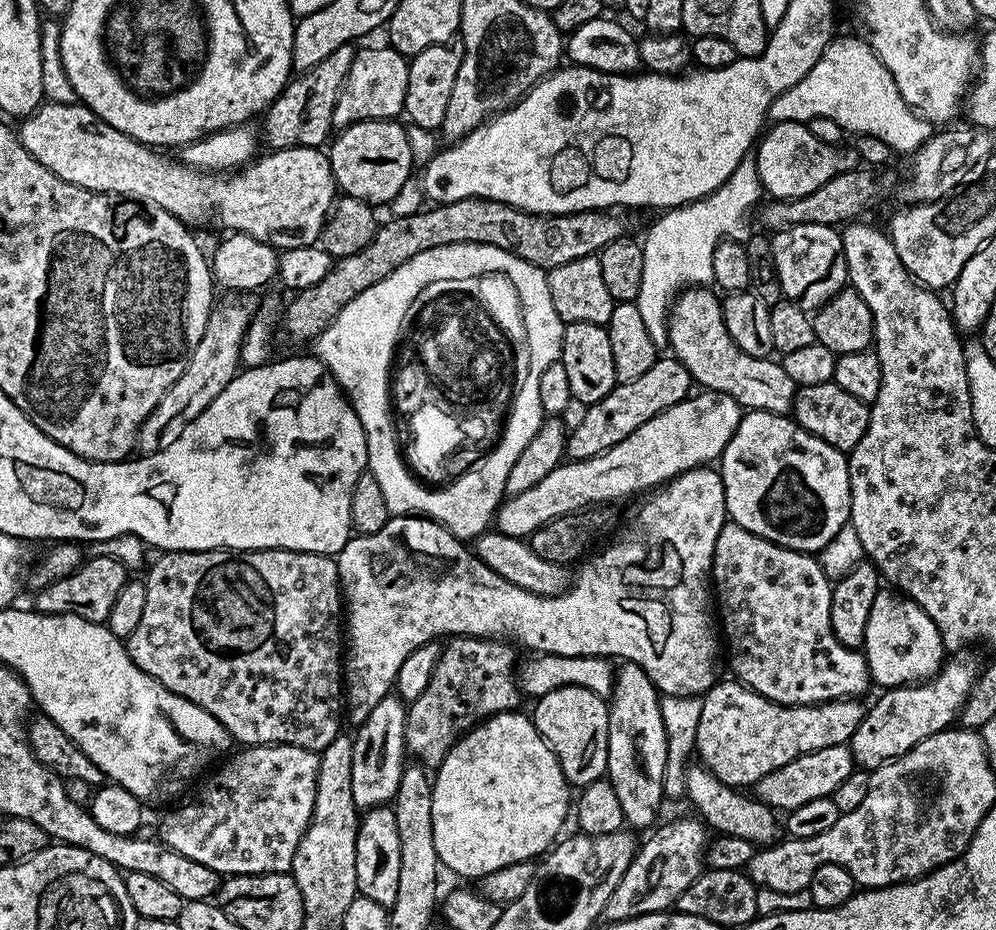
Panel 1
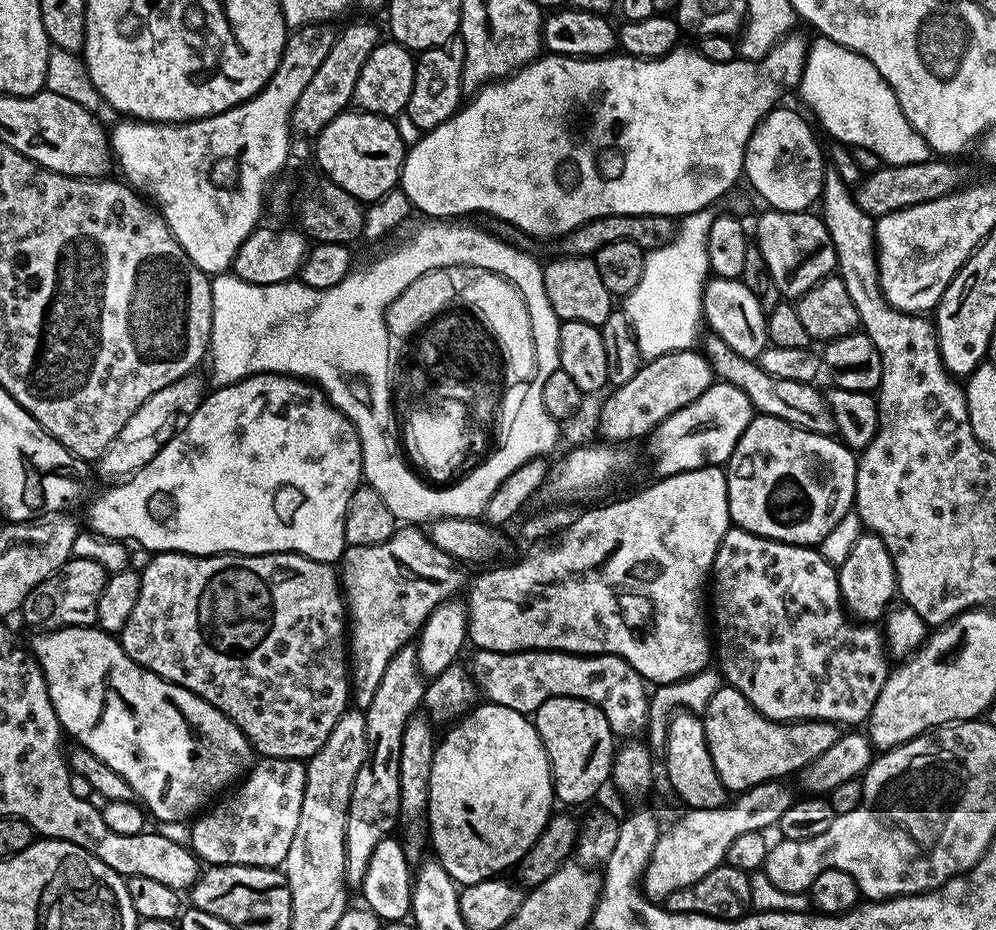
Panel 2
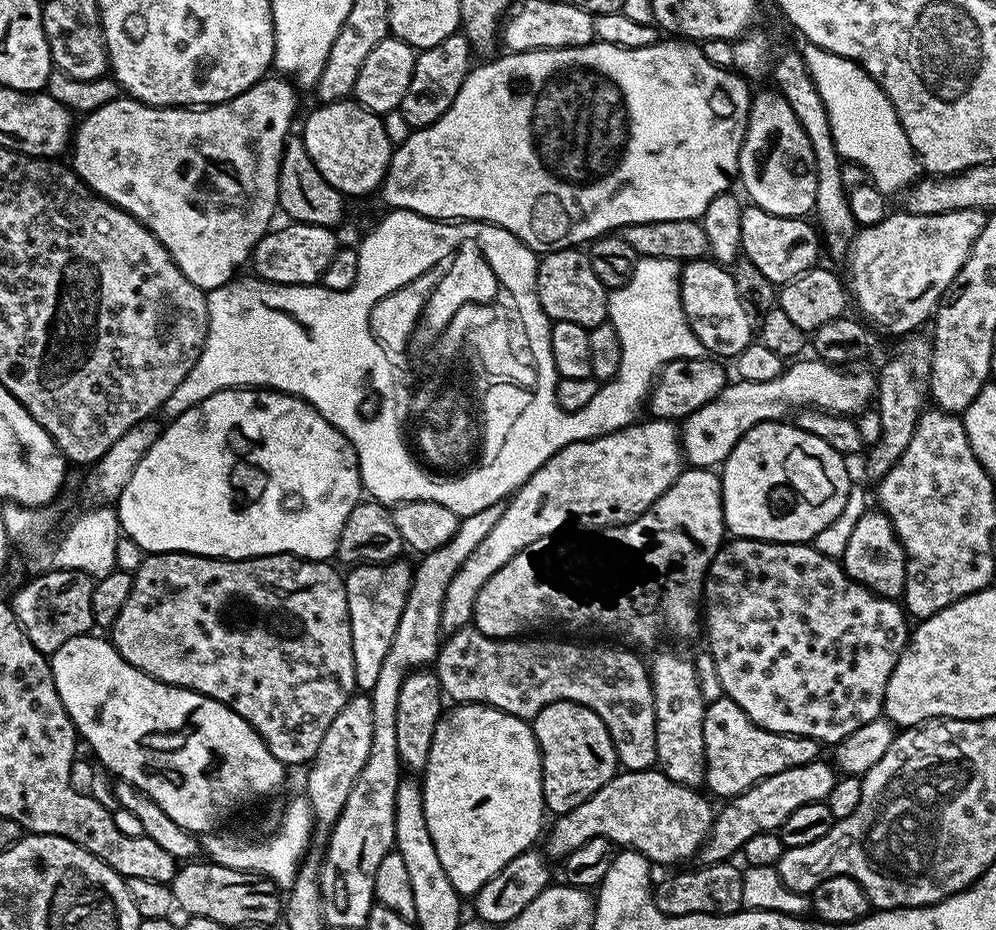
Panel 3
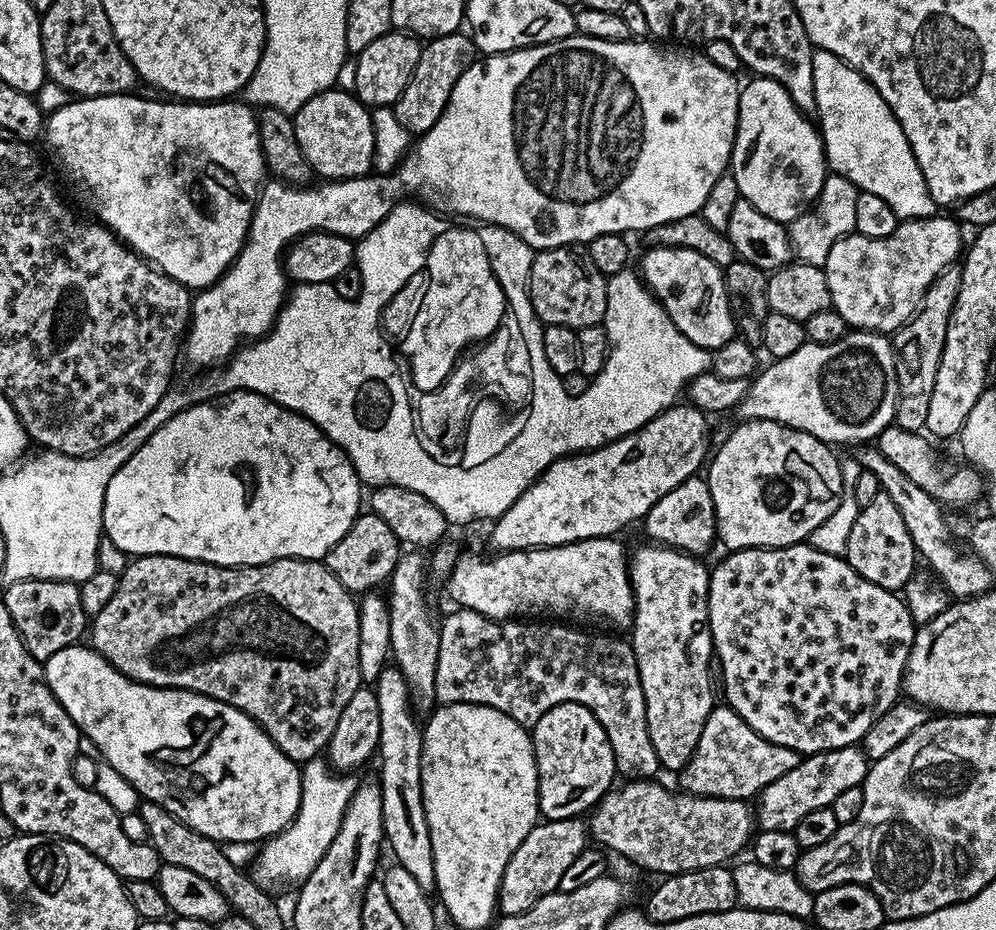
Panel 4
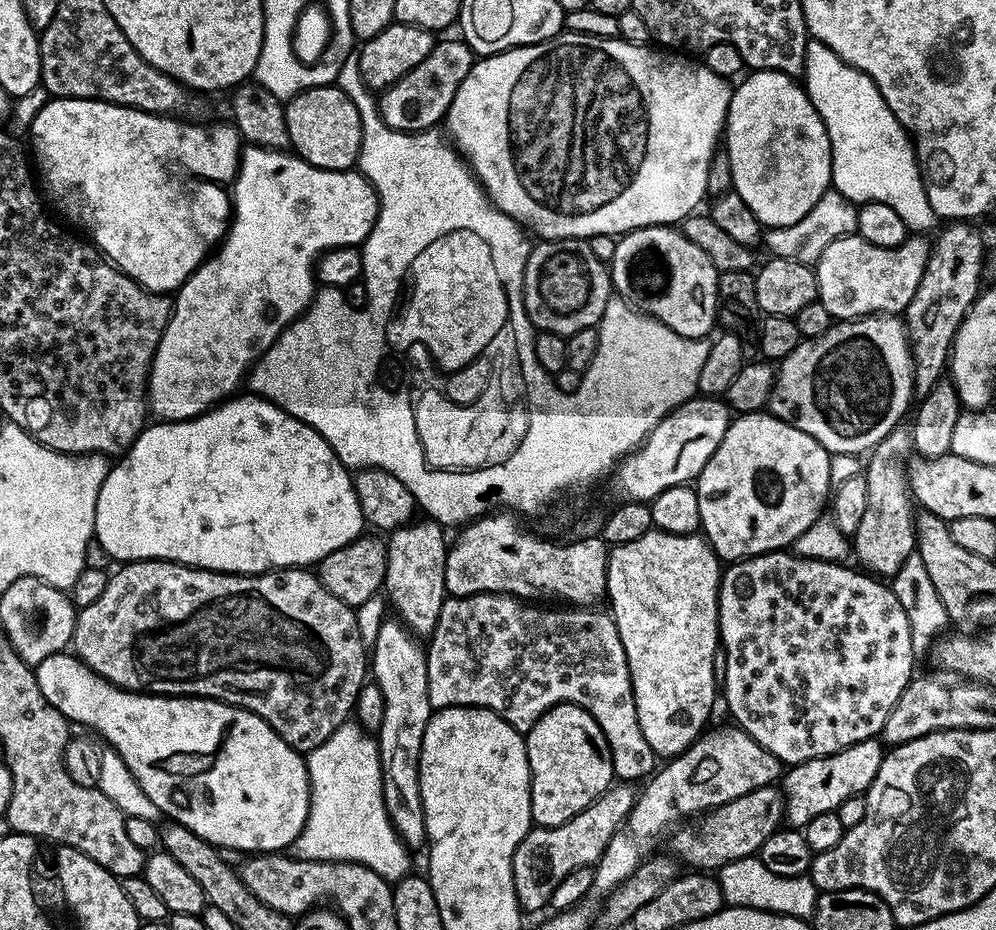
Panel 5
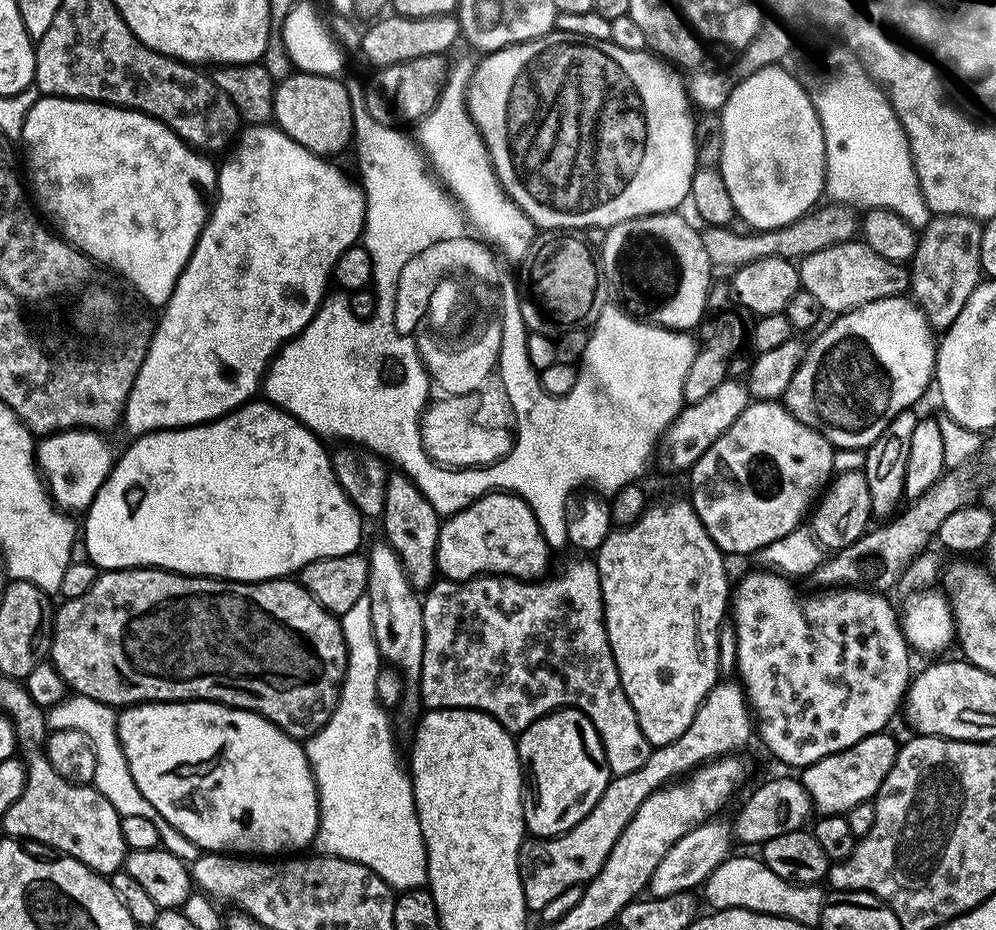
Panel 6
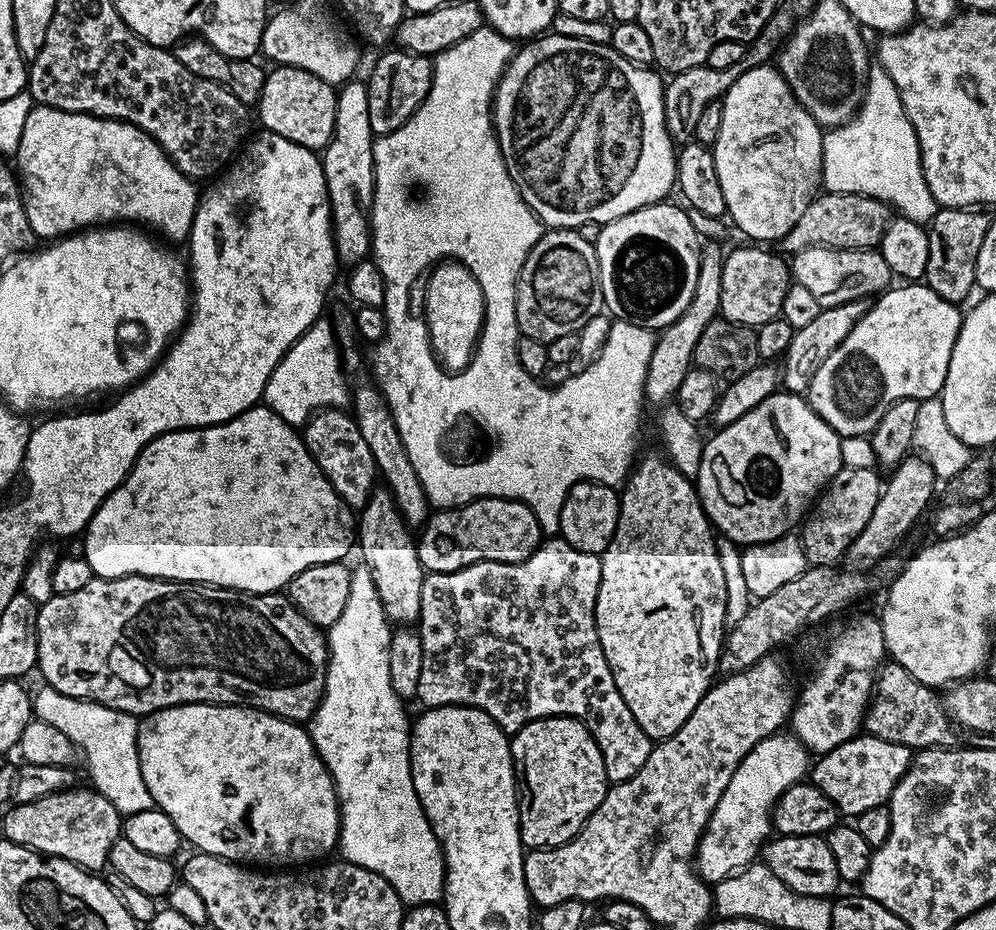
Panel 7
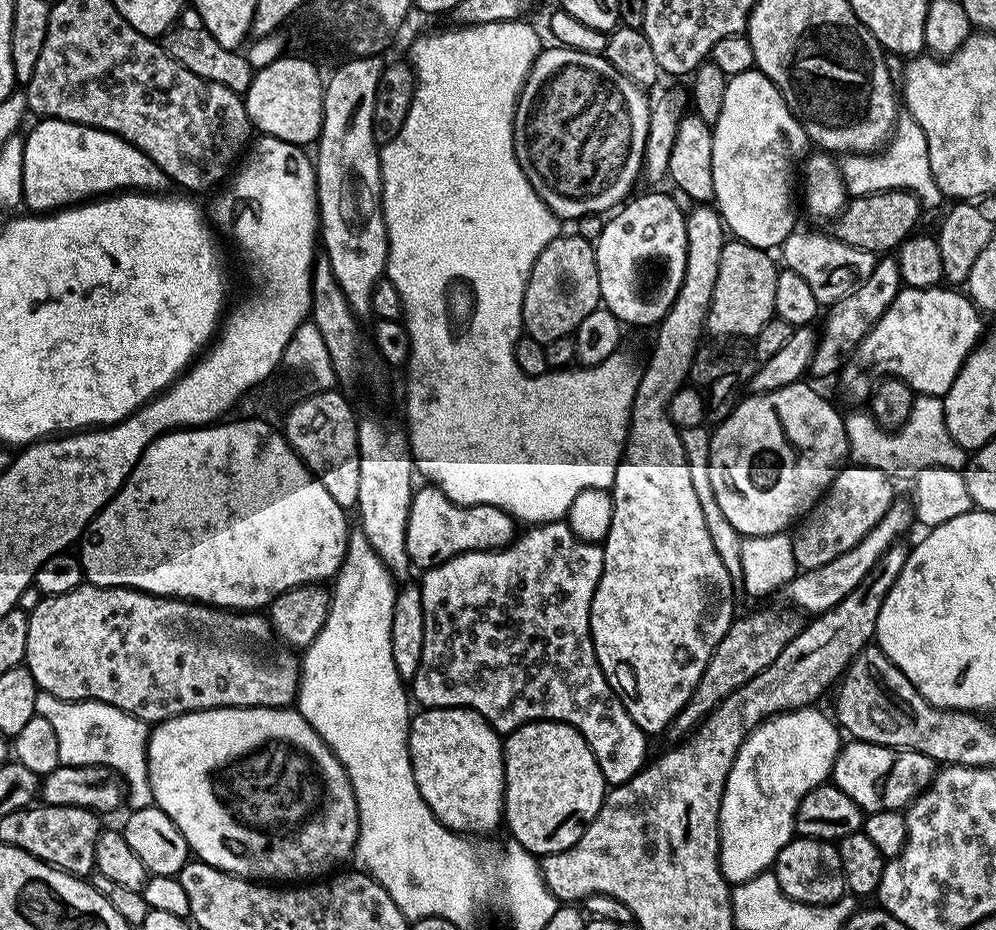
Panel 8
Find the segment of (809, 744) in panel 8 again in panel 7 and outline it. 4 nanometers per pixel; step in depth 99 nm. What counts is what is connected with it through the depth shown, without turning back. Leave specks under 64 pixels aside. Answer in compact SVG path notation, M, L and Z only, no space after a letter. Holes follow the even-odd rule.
M791 734L767 736L742 758L738 770L734 770L734 778L730 778L730 786L726 786L722 798L718 798L718 806L714 806L696 847L694 867L708 885L714 886L727 876L741 872L761 855L761 849L773 831L772 810L778 798L790 790L790 786L801 783L809 772L810 753Z

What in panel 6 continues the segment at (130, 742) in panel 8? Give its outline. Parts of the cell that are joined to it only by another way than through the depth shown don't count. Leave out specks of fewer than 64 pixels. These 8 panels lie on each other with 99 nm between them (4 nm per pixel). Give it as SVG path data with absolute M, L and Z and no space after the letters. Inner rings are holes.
M88 703L92 704L84 704L81 708L72 706L67 710L57 711L54 720L61 729L77 728L86 734L90 734L90 738L94 738L94 746L98 746L98 758L100 759L95 787L99 788L102 794L106 794L106 798L110 798L110 802L114 802L114 806L118 806L118 810L123 812L125 816L141 816L149 819L150 822L154 822L154 828L158 830L161 841L167 847L174 849L185 860L189 862L211 860L214 855L213 849L194 842L194 838L190 838L190 834L178 830L178 826L174 826L174 822L170 822L170 818L166 818L166 814L162 814L162 810L158 810L158 806L154 806L154 802L150 802L150 798L146 798L146 794L142 794L142 790L126 762L126 754L120 749L113 717L110 712L104 709L107 707L103 703Z

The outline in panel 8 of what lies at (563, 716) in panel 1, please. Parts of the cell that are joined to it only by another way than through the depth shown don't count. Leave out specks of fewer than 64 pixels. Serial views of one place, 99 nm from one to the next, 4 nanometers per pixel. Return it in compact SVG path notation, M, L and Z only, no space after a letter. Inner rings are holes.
M534 720L507 733L503 741L504 749L504 818L512 831L511 839L521 844L527 852L543 858L552 852L561 852L578 838L582 838L585 828L600 812L606 795L604 775L577 728L562 724L559 720Z

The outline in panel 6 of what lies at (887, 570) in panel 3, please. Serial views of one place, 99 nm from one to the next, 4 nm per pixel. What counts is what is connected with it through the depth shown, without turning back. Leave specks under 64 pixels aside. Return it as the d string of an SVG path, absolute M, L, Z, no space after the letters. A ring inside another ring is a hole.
M909 414L898 418L890 430L866 454L864 470L862 473L862 487L866 490L866 522L867 531L885 529L900 521L907 510L908 483L906 470L910 470L910 438L914 435L914 422L916 416Z

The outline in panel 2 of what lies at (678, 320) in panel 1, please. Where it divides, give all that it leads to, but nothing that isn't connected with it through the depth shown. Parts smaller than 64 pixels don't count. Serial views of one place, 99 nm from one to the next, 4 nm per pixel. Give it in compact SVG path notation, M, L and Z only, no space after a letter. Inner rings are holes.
M708 334L703 337L703 340L702 351L708 357L709 363L712 364L713 373L723 383L741 388L746 394L746 398L750 398L753 409L759 415L782 418L782 422L790 422L802 430L823 436L832 436L836 432L832 409L825 400L825 393L821 390L819 392L815 383L790 382L790 378L779 380L766 374L757 361L747 360L734 354L734 350L730 350L730 346L726 346L726 342L722 342L722 338Z

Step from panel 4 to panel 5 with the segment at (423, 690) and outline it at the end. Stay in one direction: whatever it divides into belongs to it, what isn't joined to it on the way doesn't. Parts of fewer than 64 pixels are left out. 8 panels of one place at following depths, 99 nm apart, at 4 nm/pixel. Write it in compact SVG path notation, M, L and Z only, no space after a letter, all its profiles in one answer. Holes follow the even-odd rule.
M416 518L401 528L395 528L387 537L388 557L386 558L386 574L384 575L383 591L389 605L396 607L395 615L410 629L417 638L431 637L434 626L438 622L438 614L442 614L442 606L446 599L446 558L450 547L444 541L445 529L431 518Z

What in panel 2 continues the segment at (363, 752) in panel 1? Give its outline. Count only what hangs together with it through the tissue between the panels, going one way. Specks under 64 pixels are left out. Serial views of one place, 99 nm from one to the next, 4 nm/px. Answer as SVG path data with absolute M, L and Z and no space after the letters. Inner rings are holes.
M415 647L403 648L390 658L390 666L382 673L382 682L378 682L370 706L363 709L368 756L354 778L349 817L346 818L345 878L349 885L359 886L363 882L374 846L386 839L391 828L393 831L397 827L400 818L398 754L402 754L402 730L406 730L408 719L423 705L425 687L426 678L418 666Z

